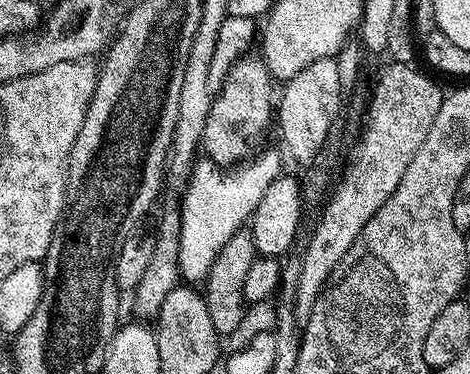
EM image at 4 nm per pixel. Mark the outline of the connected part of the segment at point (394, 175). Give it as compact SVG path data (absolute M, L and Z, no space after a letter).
M403 61L387 65L373 85L369 114L361 129L361 138L353 149L353 158L305 245L305 255L297 274L297 296L293 299L293 316L298 322L309 320L315 299L323 291L331 271L339 267L343 255L351 251L351 243L355 243L379 207L391 199L395 187L399 187L399 179L403 179L411 159L415 159L415 151L423 147L423 139L427 139L435 115L439 115L443 89L428 77L428 72L420 73L412 69L412 64Z

